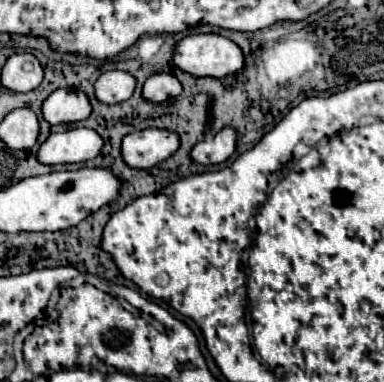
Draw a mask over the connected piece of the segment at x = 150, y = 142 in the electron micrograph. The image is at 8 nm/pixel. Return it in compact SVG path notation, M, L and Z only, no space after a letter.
M144 129L128 133L122 139L122 161L132 169L150 169L168 159L178 149L176 133L162 129Z

